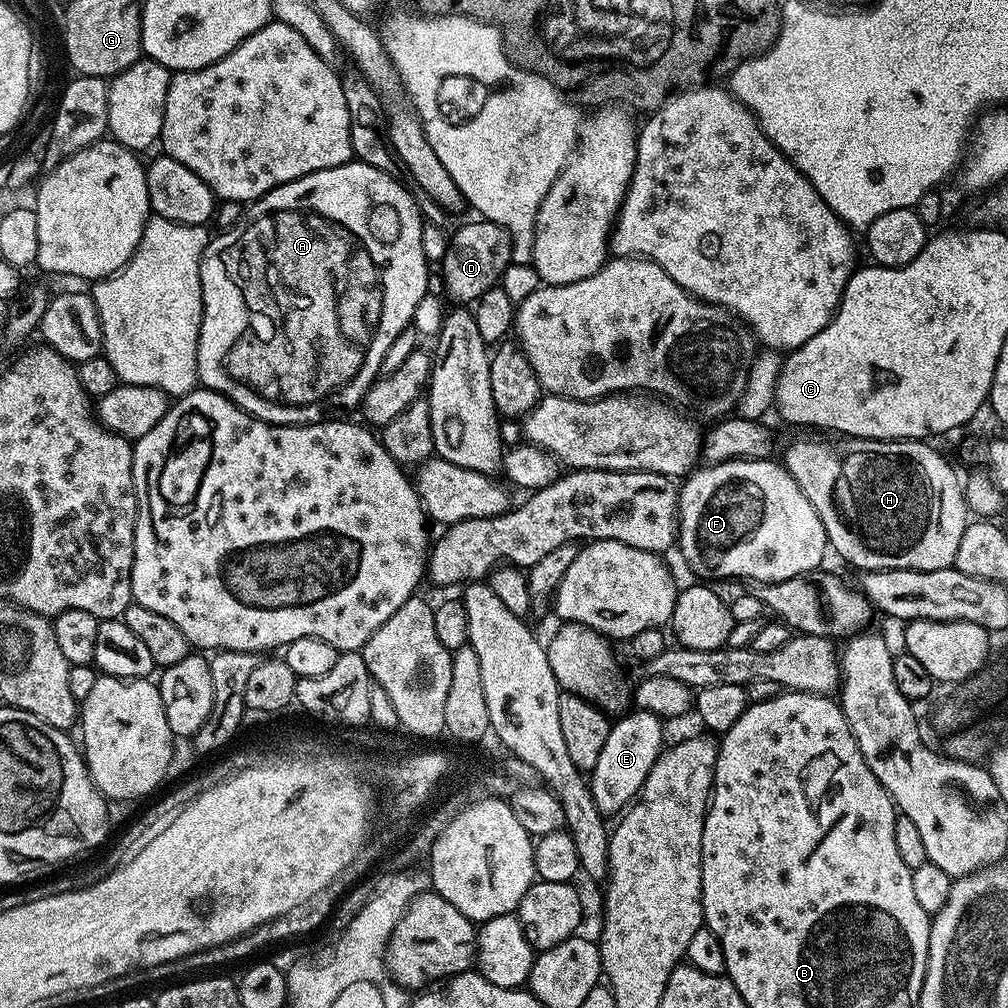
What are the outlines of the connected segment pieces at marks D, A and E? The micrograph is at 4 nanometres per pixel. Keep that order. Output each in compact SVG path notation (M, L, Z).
M483 218L460 227L444 258L444 288L456 302L475 302L486 290L497 287L500 275L510 268L512 238L500 224Z
M349 162L278 186L259 200L251 201L245 208L248 209L244 217L233 228L209 239L200 263L204 317L196 351L199 383L209 392L222 394L255 420L265 420L268 424L319 424L337 414L344 414L347 408L359 409L361 400L381 375L382 358L386 358L390 342L394 342L394 338L411 325L415 307L430 292L428 260L424 257L426 224L415 200L402 185L390 178L390 174L374 170L374 166L369 164Z
M632 710L629 716L622 717L617 724L615 721L609 727L606 746L602 746L602 754L598 757L598 766L594 766L590 773L592 797L600 812L619 813L639 797L654 762L665 747L663 726L661 717Z

